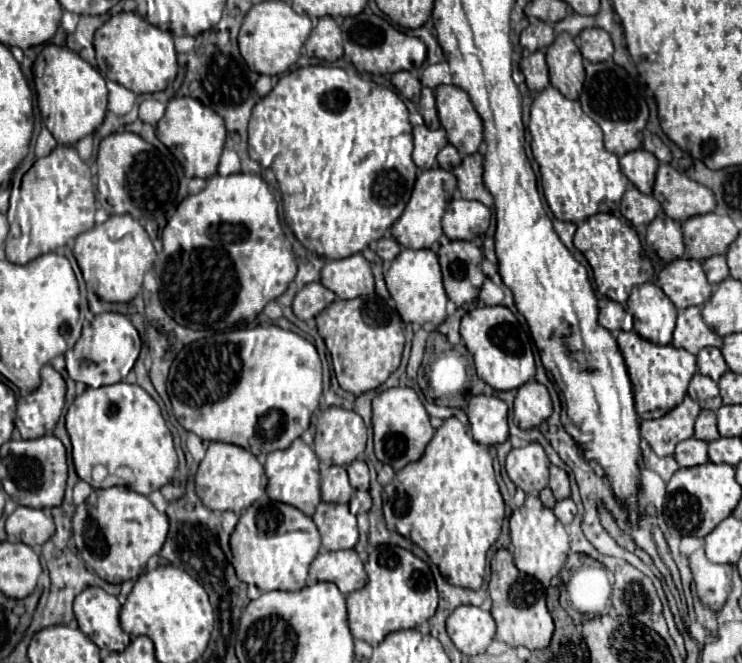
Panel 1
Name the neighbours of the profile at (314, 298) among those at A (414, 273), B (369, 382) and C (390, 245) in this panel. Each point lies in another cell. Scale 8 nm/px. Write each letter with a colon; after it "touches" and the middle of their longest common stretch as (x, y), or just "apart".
A: apart
B: touches (324, 308)
C: apart

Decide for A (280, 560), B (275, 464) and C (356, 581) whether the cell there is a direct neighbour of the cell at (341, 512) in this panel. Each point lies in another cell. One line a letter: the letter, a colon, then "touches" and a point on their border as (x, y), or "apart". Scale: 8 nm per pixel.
A: touches (317, 528)
B: touches (315, 508)
C: touches (338, 550)

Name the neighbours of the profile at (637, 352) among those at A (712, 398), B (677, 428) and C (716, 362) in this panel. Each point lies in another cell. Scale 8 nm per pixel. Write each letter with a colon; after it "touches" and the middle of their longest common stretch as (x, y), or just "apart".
A: touches (689, 382)
B: touches (665, 413)
C: touches (696, 363)

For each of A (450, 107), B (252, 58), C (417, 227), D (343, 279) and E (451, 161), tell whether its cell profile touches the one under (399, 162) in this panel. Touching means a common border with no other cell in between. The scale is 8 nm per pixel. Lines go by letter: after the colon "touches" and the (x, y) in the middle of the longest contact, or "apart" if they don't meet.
A: apart
B: touches (286, 72)
C: touches (407, 201)
D: touches (344, 256)
E: apart

